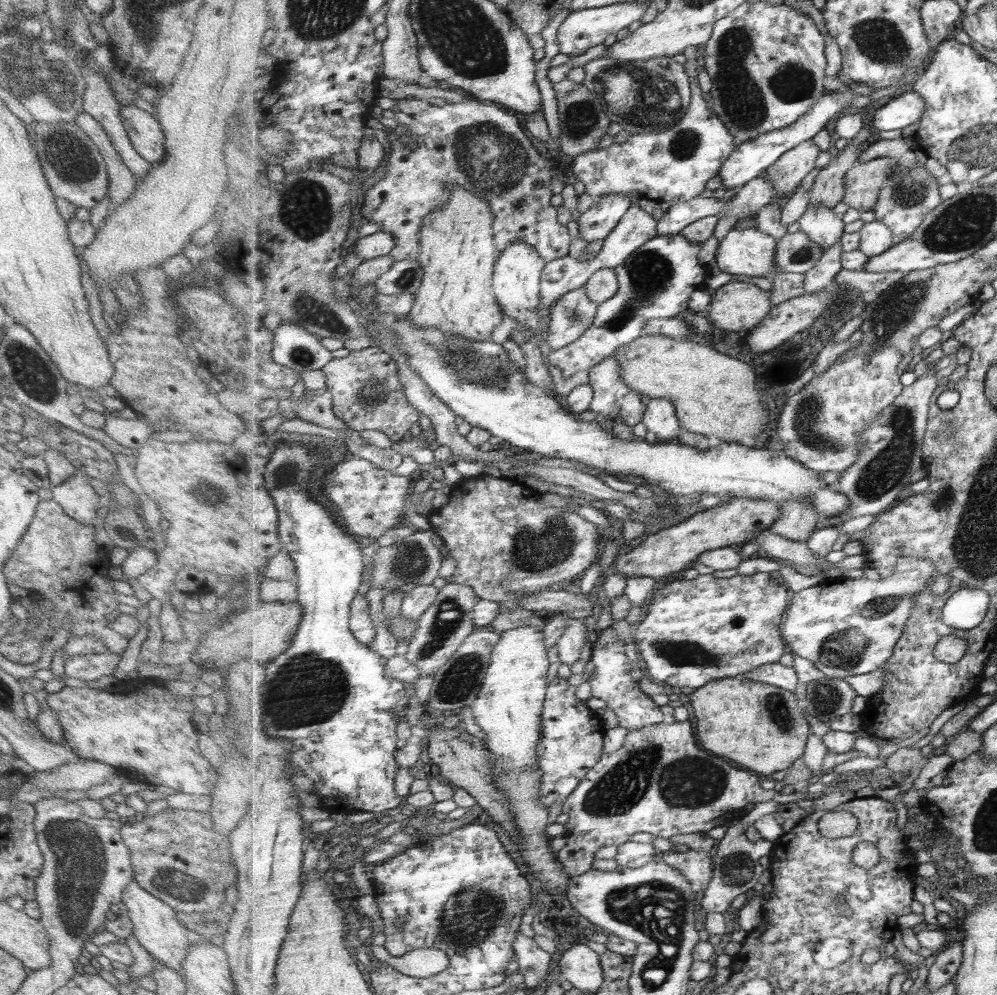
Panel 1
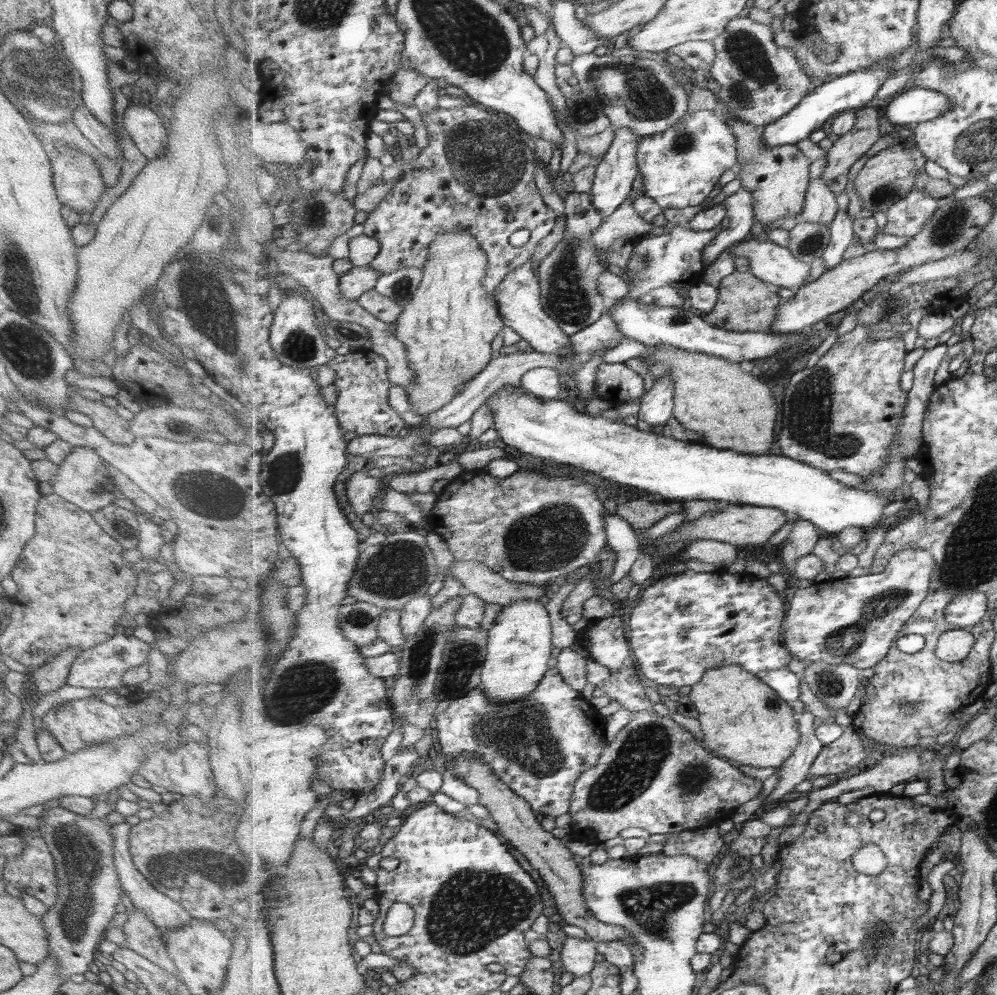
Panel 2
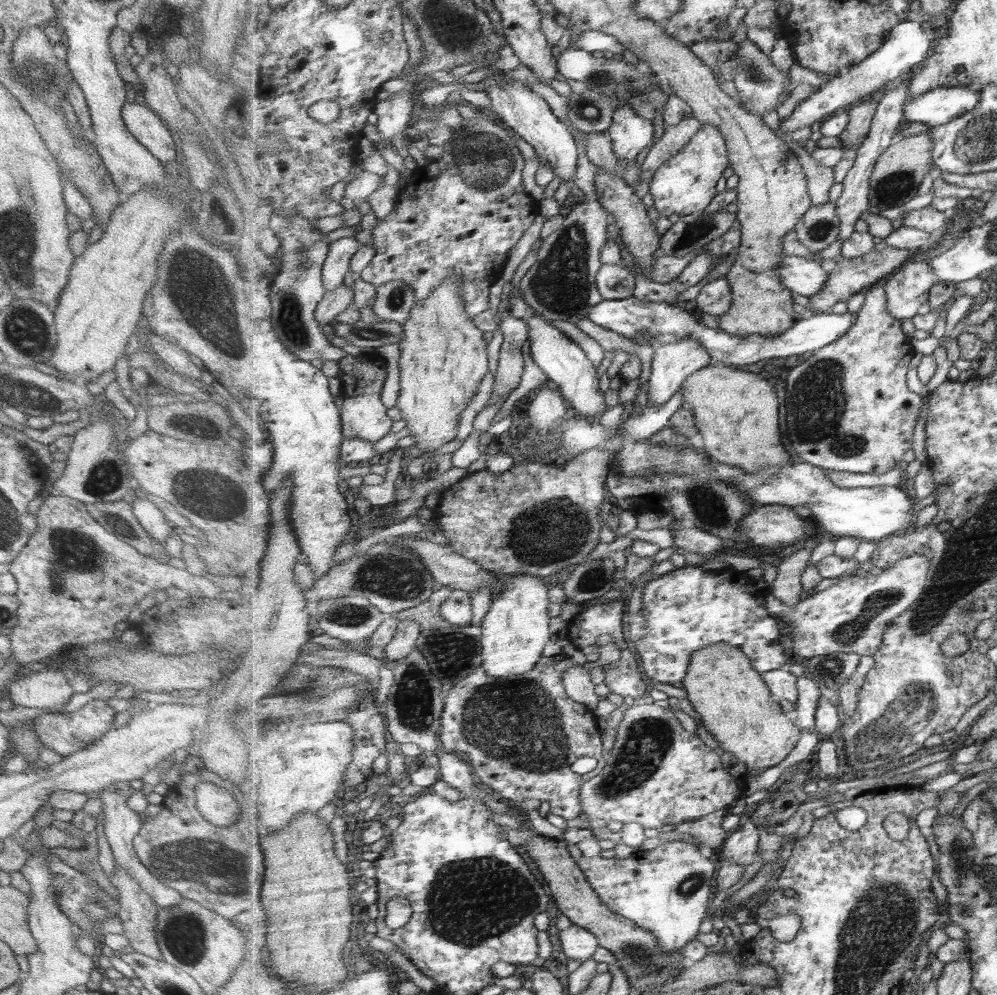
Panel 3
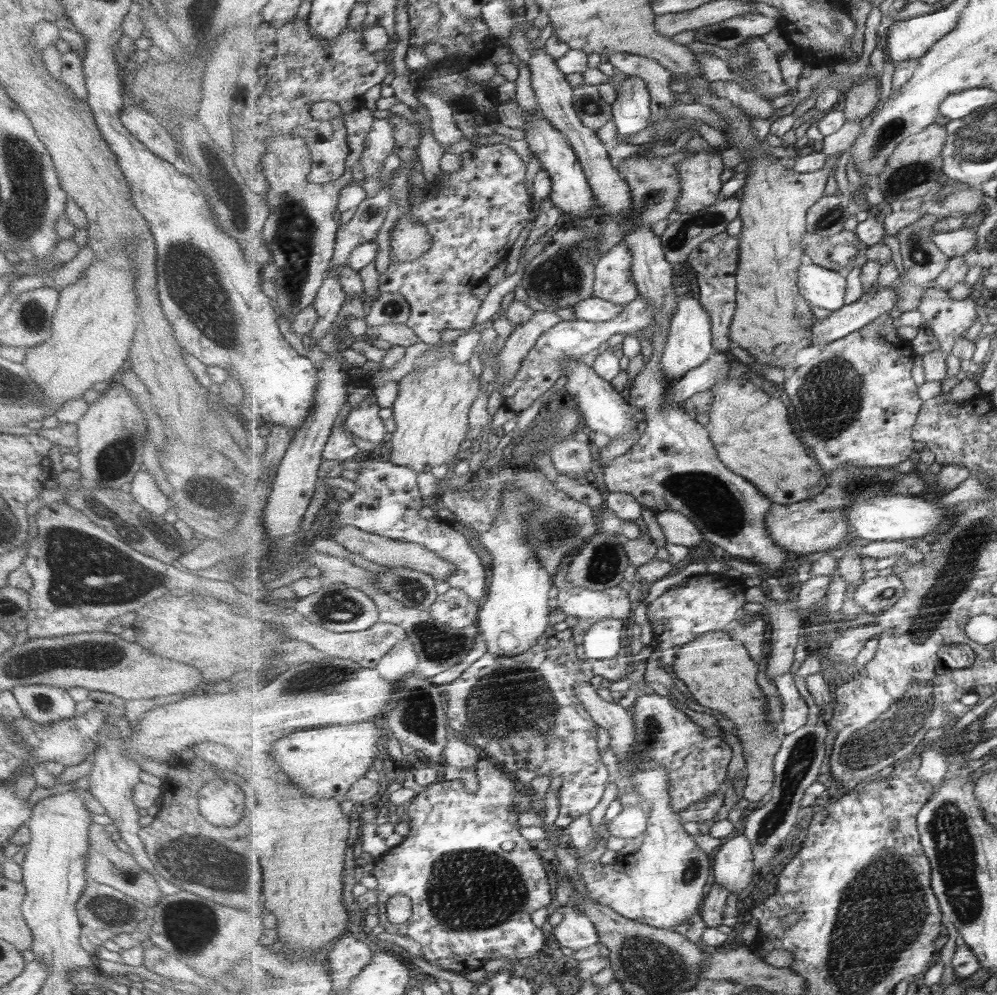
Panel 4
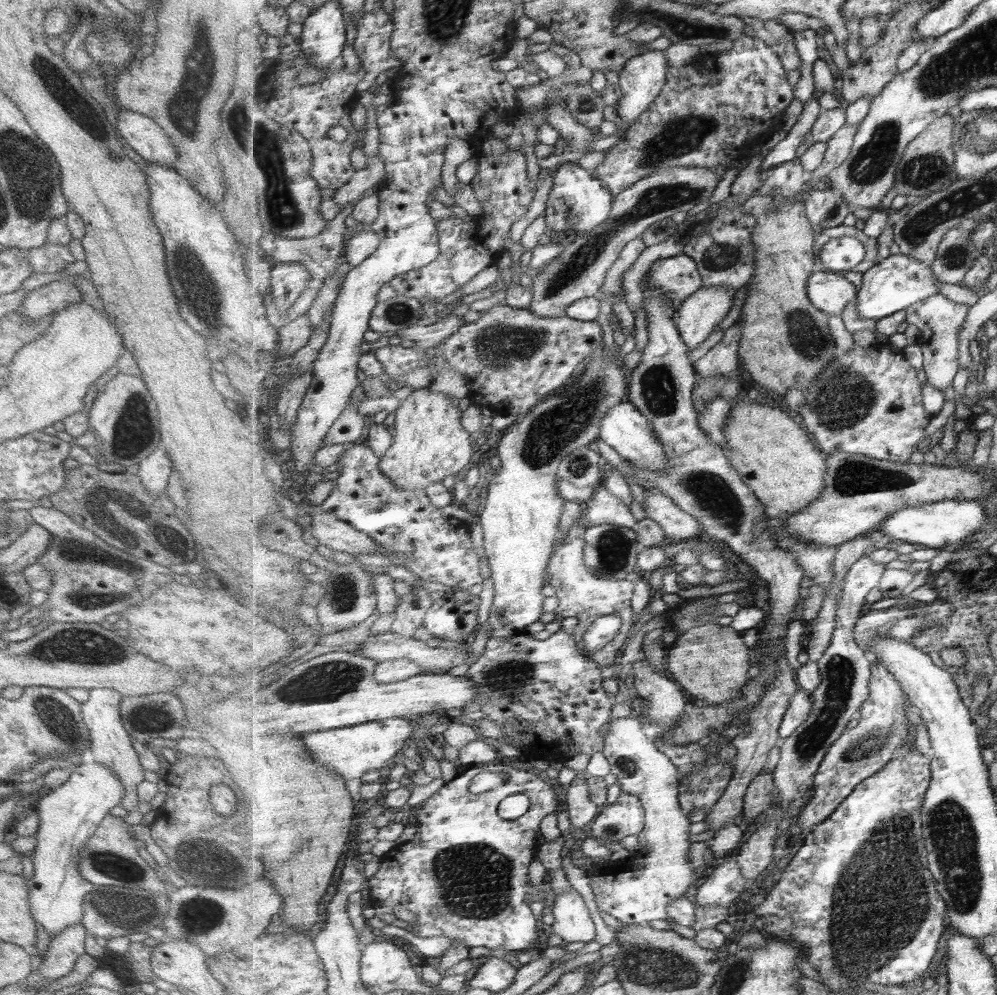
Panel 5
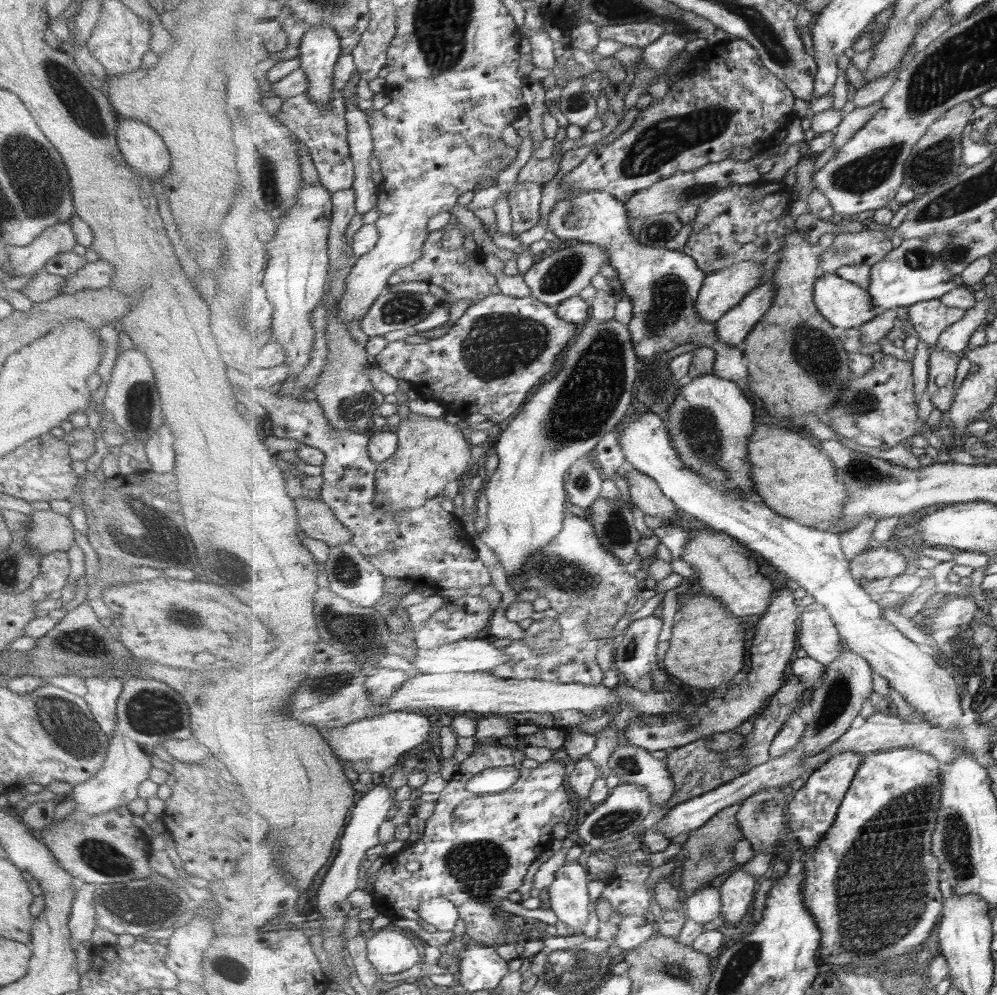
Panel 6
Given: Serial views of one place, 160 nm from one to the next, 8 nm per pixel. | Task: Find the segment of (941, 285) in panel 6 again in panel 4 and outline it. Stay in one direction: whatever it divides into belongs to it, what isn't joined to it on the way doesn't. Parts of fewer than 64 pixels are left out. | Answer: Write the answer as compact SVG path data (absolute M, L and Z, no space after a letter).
M873 287L869 294L847 304L842 310L832 312L826 319L819 319L813 327L812 339L820 348L820 342L832 343L839 339L849 338L851 333L875 322L880 316L897 309L899 294L895 288L877 290Z

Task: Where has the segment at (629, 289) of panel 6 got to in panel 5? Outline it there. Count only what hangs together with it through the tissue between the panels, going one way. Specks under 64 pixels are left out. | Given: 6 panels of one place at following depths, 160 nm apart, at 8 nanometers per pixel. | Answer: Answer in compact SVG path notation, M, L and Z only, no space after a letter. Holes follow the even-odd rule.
M572 162L563 163L555 169L553 182L545 209L548 229L555 232L573 230L580 235L591 233L608 221L616 196L595 176L594 171ZM681 254L653 264L642 285L645 288L657 287L661 293L665 293L673 303L676 316L683 302L704 287L704 279L696 260Z

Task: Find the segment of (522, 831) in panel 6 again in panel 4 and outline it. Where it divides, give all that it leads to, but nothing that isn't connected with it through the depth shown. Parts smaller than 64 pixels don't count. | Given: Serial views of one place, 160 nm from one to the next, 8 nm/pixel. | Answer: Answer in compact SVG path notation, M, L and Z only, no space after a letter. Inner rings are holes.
M481 759L476 766L477 780L479 780L479 791L477 793L467 792L465 784L461 780L443 780L433 784L418 794L412 803L408 806L406 818L409 819L410 833L396 847L390 849L385 855L375 859L374 870L372 872L379 879L378 893L379 902L378 915L379 922L385 928L385 931L392 934L399 934L411 937L417 941L423 952L425 960L436 963L441 969L456 972L471 972L481 968L483 964L487 964L491 960L490 952L499 952L502 956L509 958L511 961L520 961L524 963L529 957L535 957L539 950L545 948L545 932L541 927L535 926L531 920L531 914L537 912L539 908L549 906L553 900L553 892L551 892L551 880L547 876L547 870L543 866L537 850L531 848L529 840L523 838L521 834L521 826L519 826L519 814L521 812L529 812L531 808L535 808L533 798L535 797L531 791L523 791L519 783L514 777L509 776L505 770L499 768L493 759ZM398 894L407 895L412 898L412 907L414 908L413 916L405 924L391 923L387 912L387 901L392 896Z

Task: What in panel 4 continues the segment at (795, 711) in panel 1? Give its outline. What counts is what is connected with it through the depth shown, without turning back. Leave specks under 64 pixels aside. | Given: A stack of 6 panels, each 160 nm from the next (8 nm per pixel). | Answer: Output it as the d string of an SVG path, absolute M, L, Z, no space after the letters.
M716 630L711 633L702 634L688 645L682 646L672 666L676 677L689 688L695 701L701 706L715 710L727 720L735 724L735 735L738 737L743 748L743 755L746 760L746 787L742 796L751 804L761 802L765 794L774 788L776 772L774 771L777 754L782 748L785 740L783 729L773 725L769 721L769 700L761 686L757 684L757 672L763 669L763 665L752 657L744 643L739 642L730 636L728 632Z

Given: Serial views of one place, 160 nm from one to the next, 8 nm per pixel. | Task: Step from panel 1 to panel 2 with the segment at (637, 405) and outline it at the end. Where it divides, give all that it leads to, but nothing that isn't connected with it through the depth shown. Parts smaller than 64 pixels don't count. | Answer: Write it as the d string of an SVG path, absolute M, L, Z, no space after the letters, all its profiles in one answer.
M603 362L599 365L596 377L597 394L613 403L631 402L640 398L640 402L647 392L643 386L641 374L631 370L625 364Z

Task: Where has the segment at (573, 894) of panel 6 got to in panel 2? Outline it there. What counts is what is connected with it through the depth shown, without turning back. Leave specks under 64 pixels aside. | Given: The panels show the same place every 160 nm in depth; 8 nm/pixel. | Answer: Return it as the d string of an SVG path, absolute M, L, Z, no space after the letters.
M567 937L562 948L562 965L573 976L584 977L596 968L595 960L599 953L597 941Z

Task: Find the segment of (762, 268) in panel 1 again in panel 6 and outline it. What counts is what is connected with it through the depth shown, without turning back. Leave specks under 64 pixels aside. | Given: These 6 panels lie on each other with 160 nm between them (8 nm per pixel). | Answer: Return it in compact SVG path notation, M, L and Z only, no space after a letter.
M827 273L817 279L813 298L821 314L839 330L859 329L881 313L867 289L835 273Z

